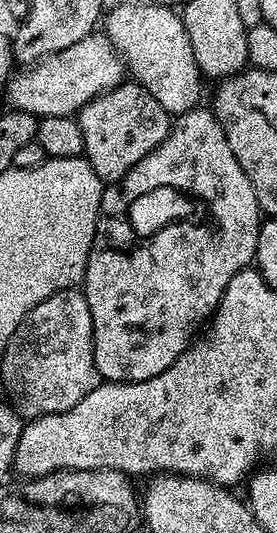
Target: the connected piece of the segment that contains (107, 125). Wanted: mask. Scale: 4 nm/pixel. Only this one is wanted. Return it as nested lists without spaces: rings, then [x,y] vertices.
[[[125,80],[85,104],[78,112],[78,121],[84,141],[83,157],[87,158],[101,182],[111,184],[124,178],[142,156],[166,140],[170,115],[139,82]]]

